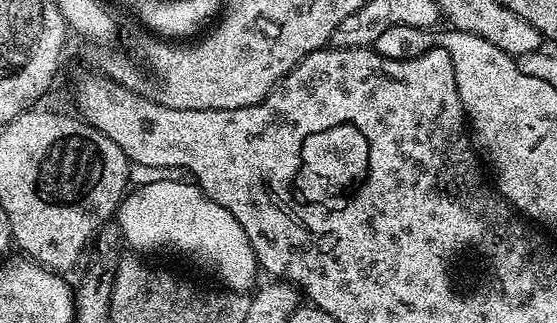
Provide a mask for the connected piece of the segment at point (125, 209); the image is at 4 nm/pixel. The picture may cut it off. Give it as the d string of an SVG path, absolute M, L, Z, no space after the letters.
M162 175L159 181L146 181L139 189L131 188L126 196L122 198L122 202L118 205L118 212L116 214L116 224L120 230L120 237L123 242L128 241L134 251L142 251L138 249L175 249L178 253L183 253L186 257L191 257L198 265L203 265L210 273L215 273L219 277L221 284L231 291L247 291L255 288L254 280L260 277L260 270L258 268L258 260L252 251L252 243L248 243L248 235L244 235L244 227L240 227L240 223L236 223L236 218L232 215L232 211L228 211L224 207L220 207L220 203L216 203L208 194L202 192L197 184L186 181L169 181L169 176Z

